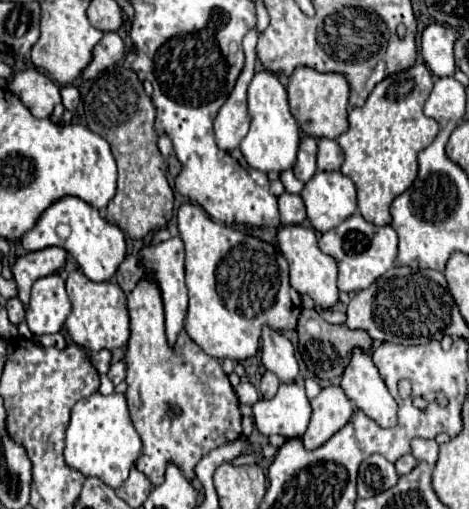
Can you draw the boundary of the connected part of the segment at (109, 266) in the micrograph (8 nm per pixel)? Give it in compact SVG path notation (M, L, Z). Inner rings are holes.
M63 197L59 201L55 201L55 205L51 205L43 217L39 217L35 229L31 229L31 233L23 235L23 247L27 251L39 251L45 247L61 247L65 249L81 267L81 271L91 279L91 281L109 281L119 263L125 259L127 253L127 245L125 245L125 235L117 225L107 223L101 213L91 207L89 203L77 199L77 197ZM67 225L69 227L69 235L61 237L59 235L59 227Z

